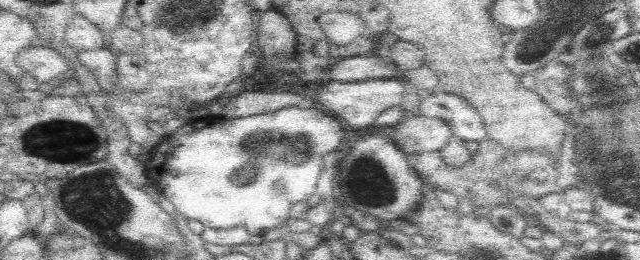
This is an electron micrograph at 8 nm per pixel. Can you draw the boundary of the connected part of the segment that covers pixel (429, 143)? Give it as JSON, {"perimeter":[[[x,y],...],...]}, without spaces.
{"perimeter":[[[405,114],[403,119],[394,126],[392,140],[404,153],[409,154],[440,152],[453,135],[451,128],[440,118],[421,114],[419,116]]]}

